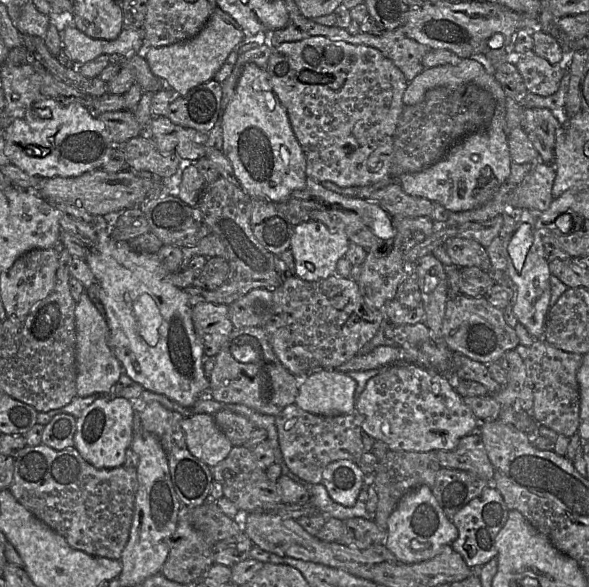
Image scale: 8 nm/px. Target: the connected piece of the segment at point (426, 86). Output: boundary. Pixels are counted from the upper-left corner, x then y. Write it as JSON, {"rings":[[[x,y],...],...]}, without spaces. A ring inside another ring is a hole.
{"rings":[[[473,58],[424,69],[408,83],[402,98],[403,104],[411,106],[419,103],[427,91],[436,87],[459,88],[468,84],[478,86],[475,78],[485,73],[484,66]]]}

